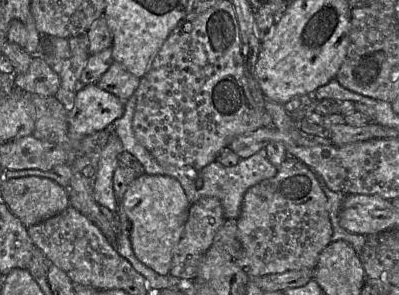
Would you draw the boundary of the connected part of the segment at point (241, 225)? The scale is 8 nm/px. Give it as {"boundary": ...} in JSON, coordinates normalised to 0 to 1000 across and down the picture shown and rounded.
{"boundary":[[[717,532],[682,603],[614,651],[591,763],[594,810],[619,875],[624,939],[787,912],[832,800],[820,668],[799,607],[777,569],[734,532]]]}

